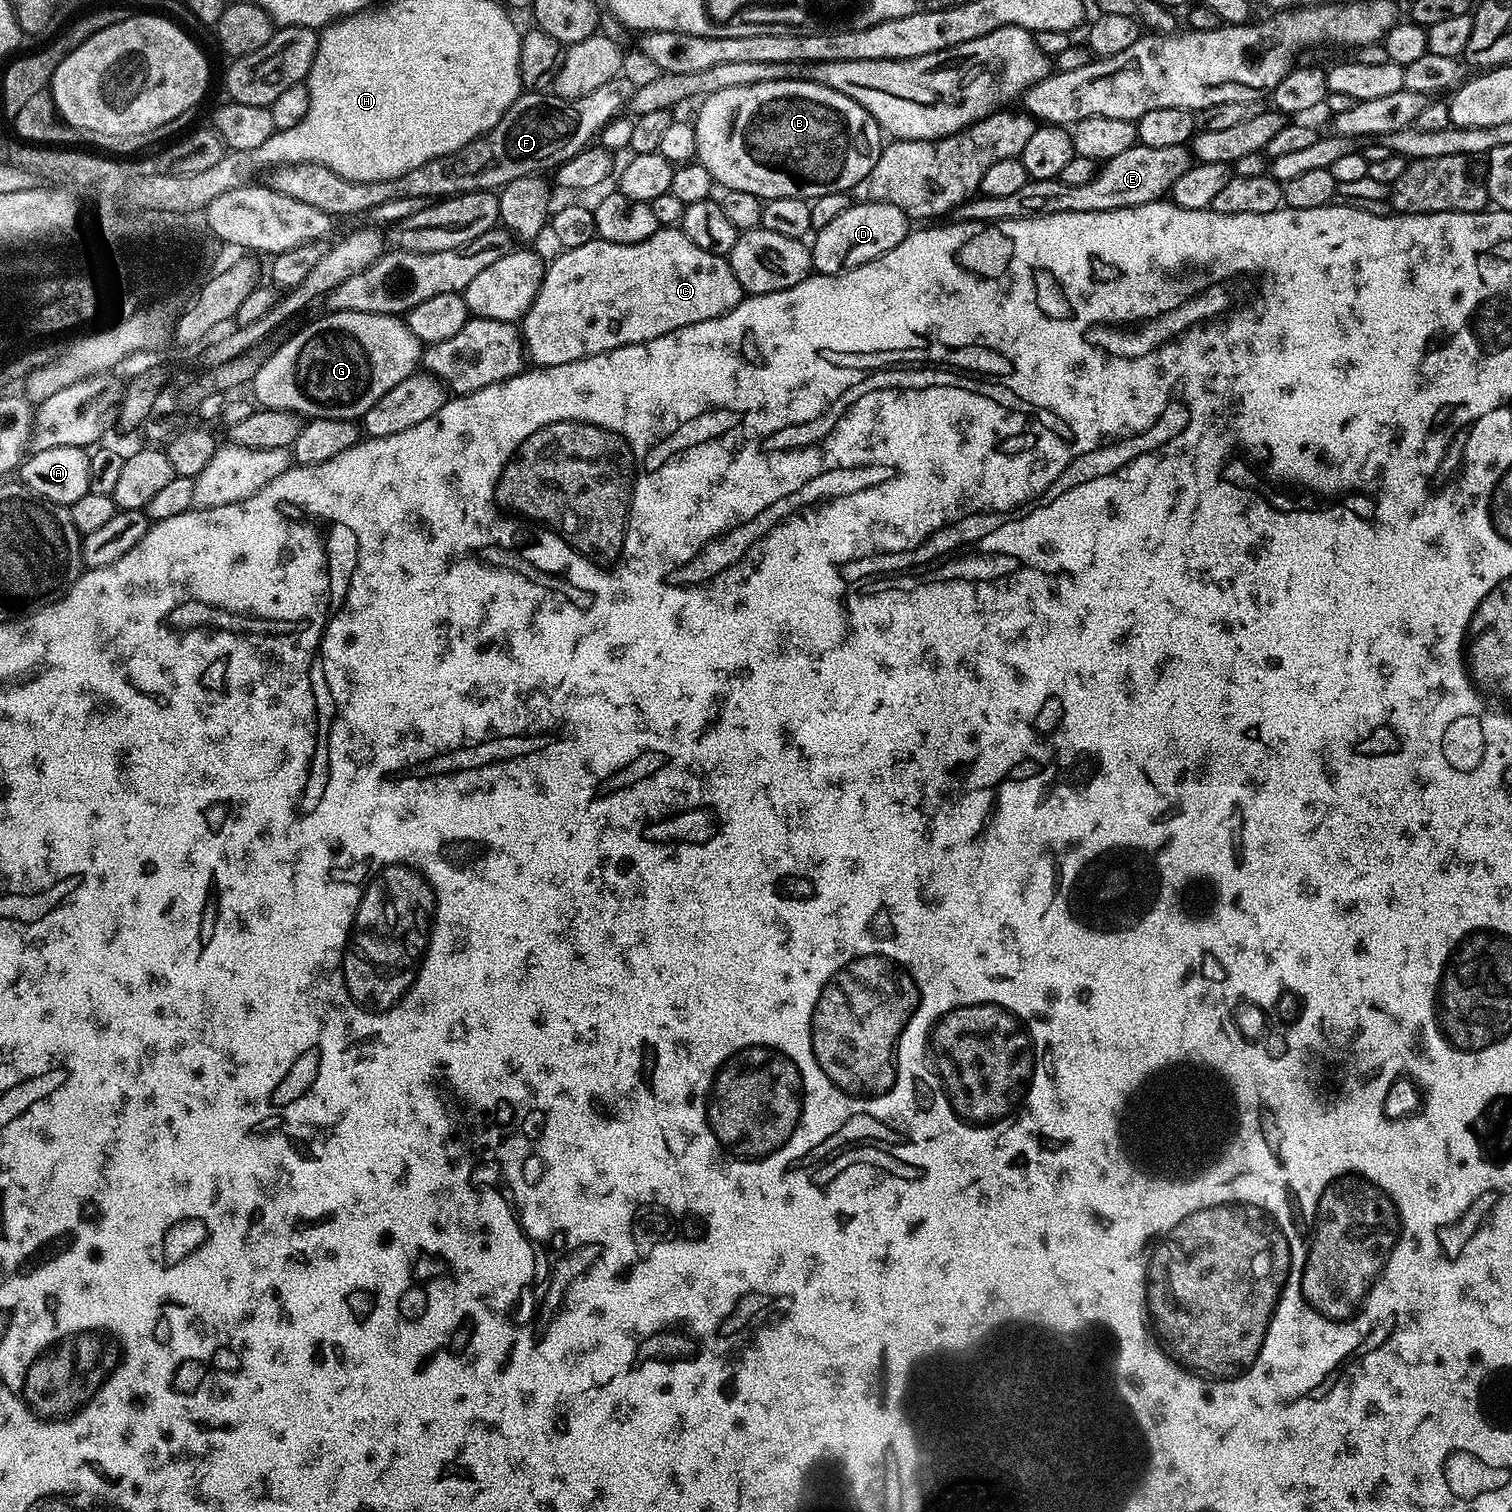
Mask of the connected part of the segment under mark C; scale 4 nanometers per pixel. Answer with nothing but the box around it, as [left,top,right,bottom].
[522,227,746,368]

